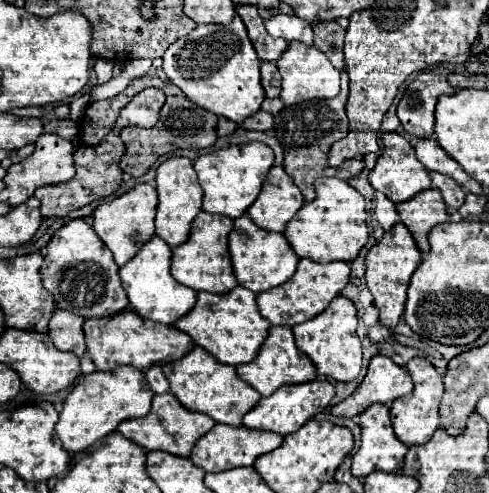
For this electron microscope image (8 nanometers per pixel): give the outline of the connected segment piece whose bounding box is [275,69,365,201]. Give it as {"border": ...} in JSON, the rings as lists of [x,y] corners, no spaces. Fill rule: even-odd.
{"border":[[[341,71],[341,91],[337,97],[333,99],[317,99],[317,101],[305,101],[305,103],[297,103],[291,107],[283,107],[283,111],[275,117],[275,131],[277,131],[277,139],[285,149],[285,161],[283,167],[287,171],[287,175],[293,175],[293,181],[297,183],[297,187],[303,191],[305,201],[313,201],[315,199],[315,187],[313,181],[315,177],[321,175],[333,175],[333,177],[341,177],[341,179],[349,179],[353,175],[359,175],[363,171],[363,163],[361,161],[345,161],[339,167],[329,167],[327,163],[327,155],[329,149],[335,141],[343,139],[349,133],[349,121],[345,115],[345,101],[347,101],[347,71]]]}

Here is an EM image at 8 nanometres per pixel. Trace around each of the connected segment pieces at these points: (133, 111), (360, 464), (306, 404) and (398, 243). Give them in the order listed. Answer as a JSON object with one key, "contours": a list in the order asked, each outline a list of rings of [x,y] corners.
{"contours":[[[[145,89],[137,93],[127,107],[123,107],[119,121],[151,123],[149,119],[157,119],[163,105],[165,105],[165,93],[161,89]]],[[[381,403],[371,405],[367,411],[361,413],[361,447],[353,455],[353,465],[351,465],[351,475],[353,477],[367,477],[373,471],[401,471],[403,459],[405,459],[407,447],[395,437],[391,419],[389,419],[389,409]]],[[[315,379],[309,383],[301,383],[301,385],[285,385],[285,387],[277,389],[273,395],[263,397],[257,403],[257,409],[251,409],[245,415],[243,425],[249,429],[263,429],[263,431],[279,433],[279,435],[289,435],[289,433],[297,431],[305,421],[309,421],[317,413],[321,413],[331,403],[333,395],[335,395],[335,387],[327,379]]],[[[397,223],[393,229],[389,229],[383,239],[369,249],[367,253],[367,271],[365,271],[365,281],[369,291],[375,297],[375,307],[379,309],[379,321],[381,325],[393,329],[405,309],[405,299],[407,299],[407,287],[409,287],[409,279],[413,275],[413,271],[419,267],[421,263],[421,251],[417,249],[411,233],[407,231],[407,227],[403,223]]]]}

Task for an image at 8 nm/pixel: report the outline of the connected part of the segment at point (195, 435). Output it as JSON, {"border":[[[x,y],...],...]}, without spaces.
{"border":[[[163,393],[163,395],[155,395],[153,397],[153,407],[149,411],[149,415],[145,417],[137,417],[137,419],[127,419],[123,421],[117,431],[121,435],[125,435],[127,439],[131,439],[133,443],[145,447],[147,451],[159,449],[177,457],[189,457],[193,445],[215,425],[215,421],[205,415],[205,413],[197,413],[197,411],[189,411],[183,409],[179,405],[179,401],[171,395],[171,393]]]}

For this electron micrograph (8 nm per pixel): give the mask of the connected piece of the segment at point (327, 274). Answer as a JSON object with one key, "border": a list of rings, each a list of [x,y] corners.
{"border":[[[301,259],[295,275],[287,283],[273,287],[269,291],[257,293],[257,305],[259,305],[261,315],[265,319],[269,319],[271,325],[293,327],[297,323],[313,319],[315,315],[325,311],[325,307],[331,303],[331,299],[335,299],[347,283],[349,283],[349,265],[345,261],[315,263],[309,259]]]}

